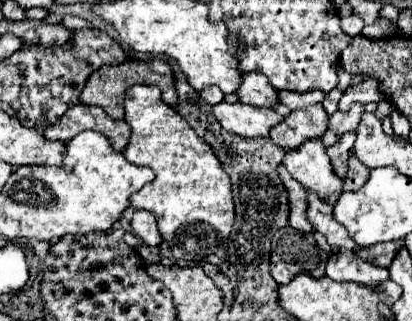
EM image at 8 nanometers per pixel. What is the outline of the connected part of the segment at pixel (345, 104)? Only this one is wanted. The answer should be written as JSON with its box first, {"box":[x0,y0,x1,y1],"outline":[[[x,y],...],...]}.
{"box":[338,79,384,111],"outline":[[[366,79],[364,83],[356,85],[356,87],[348,87],[344,91],[344,97],[340,99],[338,109],[340,111],[348,111],[352,103],[360,101],[360,103],[378,103],[382,101],[384,95],[380,91],[380,81],[378,79]]]}

